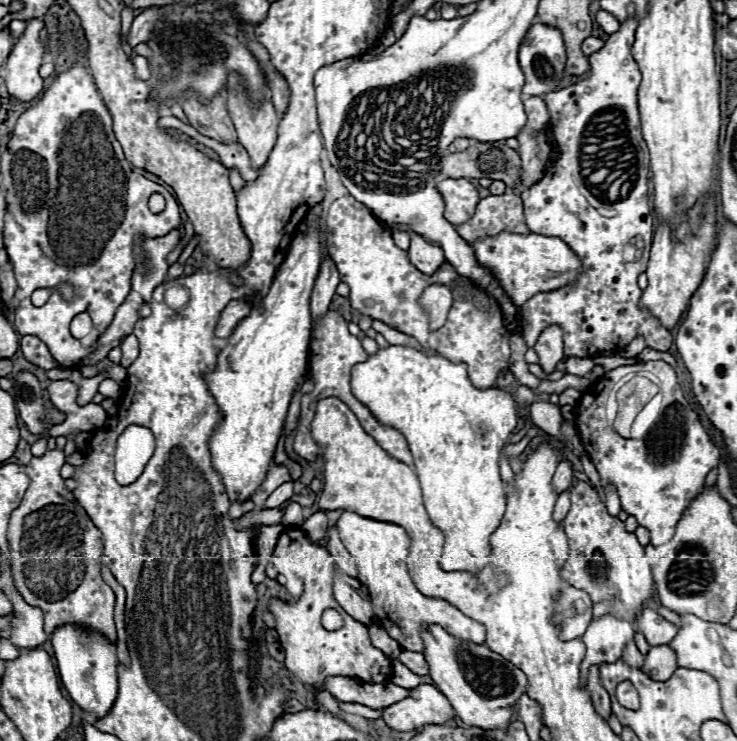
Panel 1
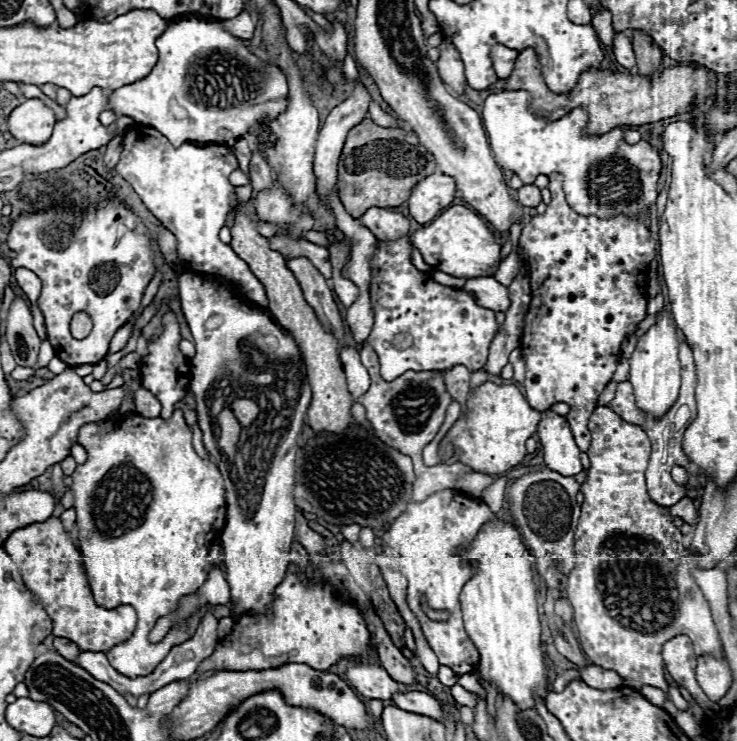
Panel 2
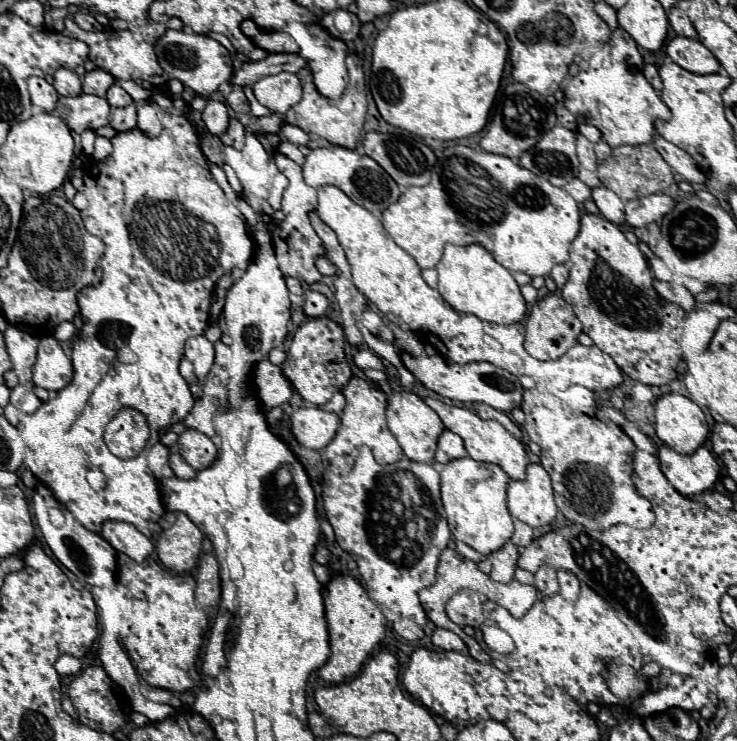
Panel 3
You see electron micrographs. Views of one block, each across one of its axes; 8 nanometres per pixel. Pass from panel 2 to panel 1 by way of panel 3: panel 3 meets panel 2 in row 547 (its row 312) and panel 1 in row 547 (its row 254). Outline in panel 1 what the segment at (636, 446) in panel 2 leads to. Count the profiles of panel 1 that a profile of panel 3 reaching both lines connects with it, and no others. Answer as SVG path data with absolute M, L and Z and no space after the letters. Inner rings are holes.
M576 482L570 488L570 500L572 508L564 520L570 556L562 566L562 578L588 592L592 602L610 602L610 610L606 614L634 622L642 606L648 606L656 596L652 566L644 560L644 548L640 546L636 534L626 532L622 520L608 514L596 488L588 482Z

